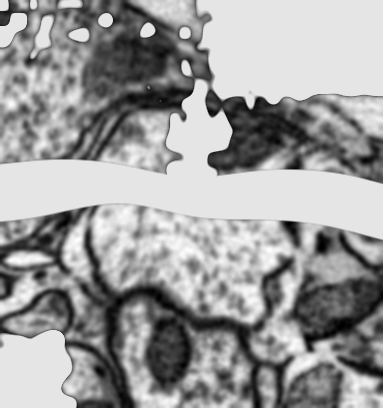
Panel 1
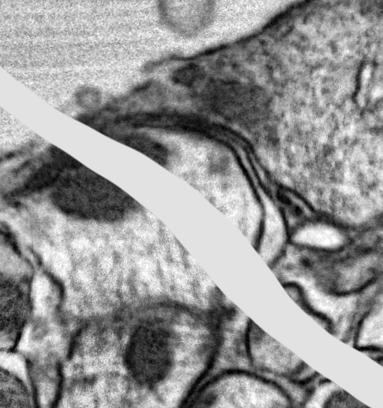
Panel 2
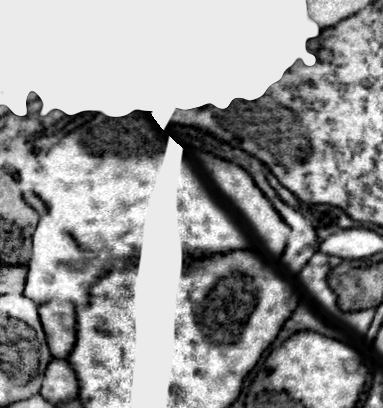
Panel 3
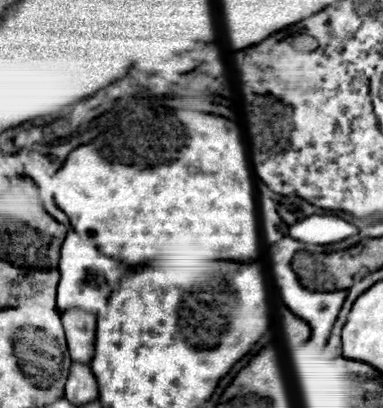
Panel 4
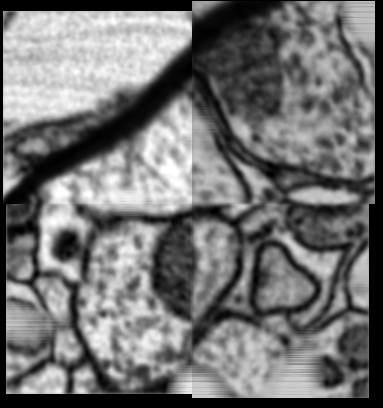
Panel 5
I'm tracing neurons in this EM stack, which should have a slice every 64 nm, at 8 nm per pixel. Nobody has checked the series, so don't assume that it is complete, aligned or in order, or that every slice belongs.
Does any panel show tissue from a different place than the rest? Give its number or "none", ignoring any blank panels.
none

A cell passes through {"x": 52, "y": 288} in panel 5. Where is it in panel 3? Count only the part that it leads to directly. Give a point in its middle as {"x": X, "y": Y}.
{"x": 57, "y": 317}

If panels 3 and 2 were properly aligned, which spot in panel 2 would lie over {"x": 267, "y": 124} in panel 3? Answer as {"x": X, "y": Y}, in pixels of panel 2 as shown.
{"x": 248, "y": 105}

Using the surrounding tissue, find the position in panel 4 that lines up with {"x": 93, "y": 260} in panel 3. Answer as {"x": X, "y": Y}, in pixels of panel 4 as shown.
{"x": 112, "y": 275}

